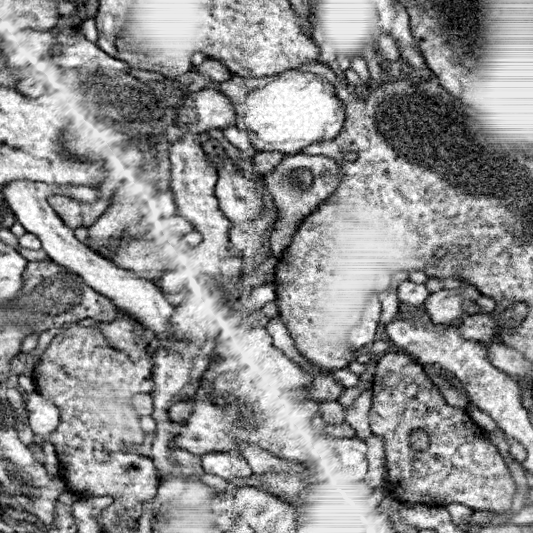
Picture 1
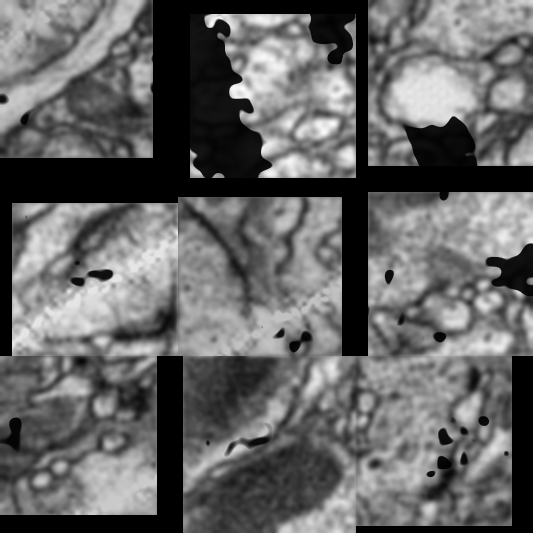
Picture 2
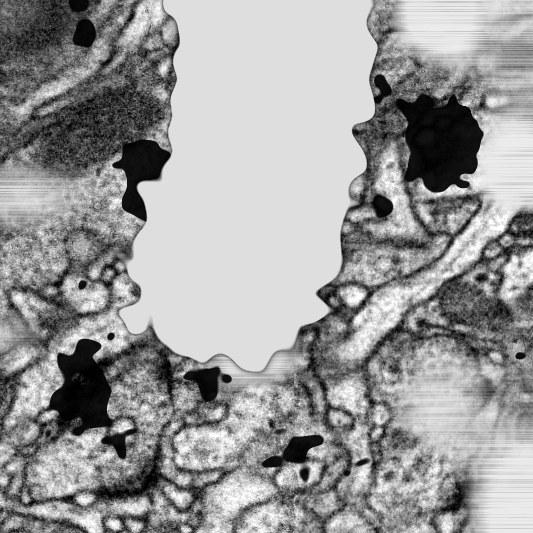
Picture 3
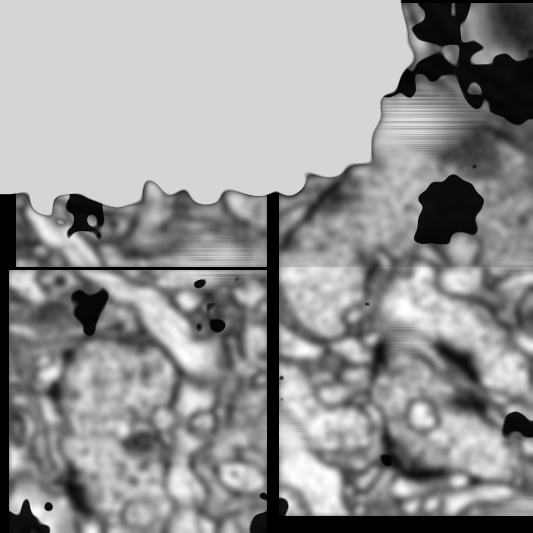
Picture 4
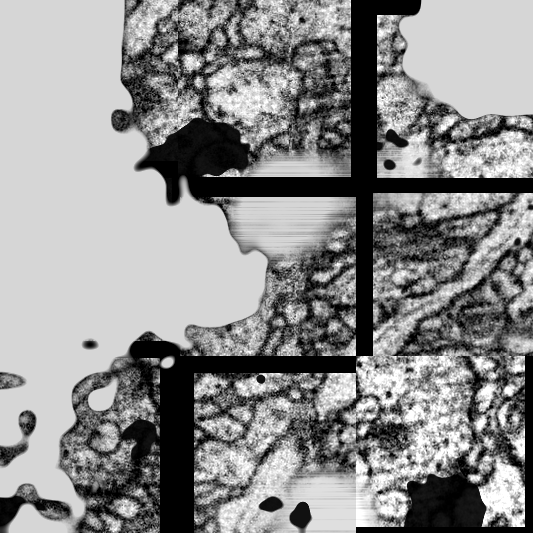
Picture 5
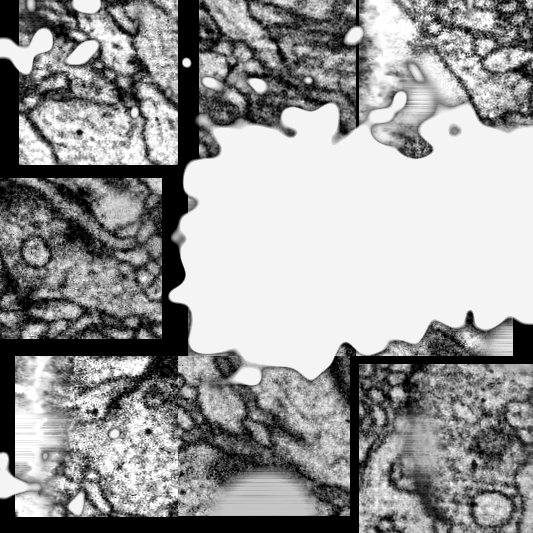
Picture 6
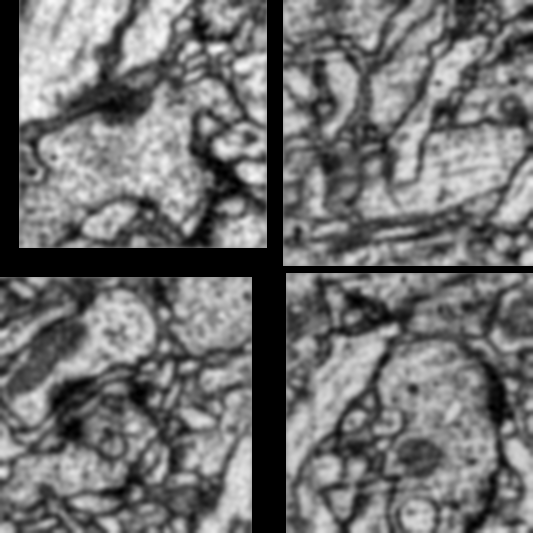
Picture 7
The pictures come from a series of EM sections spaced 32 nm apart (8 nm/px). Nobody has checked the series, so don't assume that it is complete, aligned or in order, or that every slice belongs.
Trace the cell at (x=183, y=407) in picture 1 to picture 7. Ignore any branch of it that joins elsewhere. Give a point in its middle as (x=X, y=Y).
(x=356, y=419)

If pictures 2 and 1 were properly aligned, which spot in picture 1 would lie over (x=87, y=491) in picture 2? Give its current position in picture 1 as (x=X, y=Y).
(x=57, y=134)

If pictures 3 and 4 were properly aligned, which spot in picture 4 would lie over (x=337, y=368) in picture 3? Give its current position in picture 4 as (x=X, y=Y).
(x=203, y=371)

